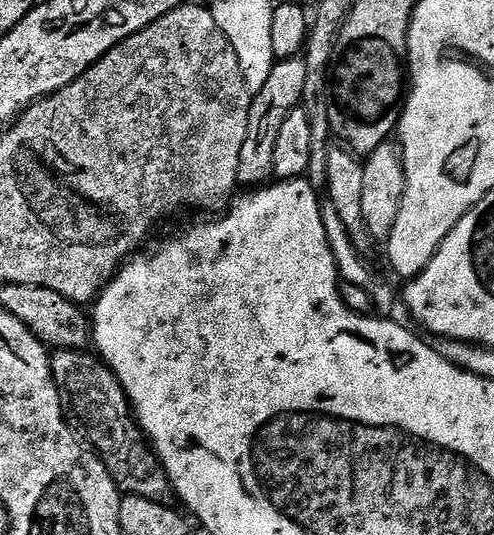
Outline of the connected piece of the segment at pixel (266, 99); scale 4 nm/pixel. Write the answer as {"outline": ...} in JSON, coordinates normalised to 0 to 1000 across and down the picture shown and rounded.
{"outline":[[[611,107],[567,110],[557,116],[551,136],[543,136],[543,153],[522,170],[512,172],[502,211],[502,249],[494,254],[494,273],[486,277],[484,344],[514,353],[549,340],[559,301],[559,262],[575,236],[583,211],[599,204],[615,181],[615,136],[619,112]]]}

